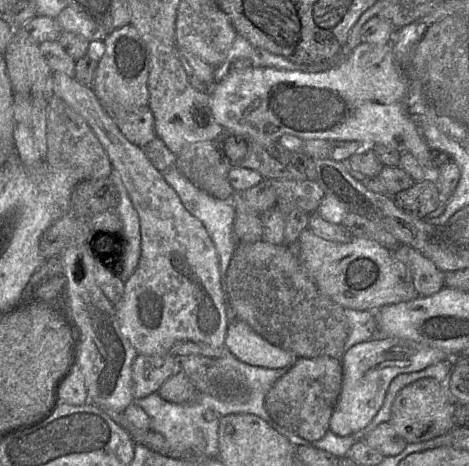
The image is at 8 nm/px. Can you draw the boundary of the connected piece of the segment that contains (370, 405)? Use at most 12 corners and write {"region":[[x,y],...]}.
{"region":[[372,338],[341,358],[329,430],[350,436],[380,410],[396,376],[449,358],[401,338]]}

